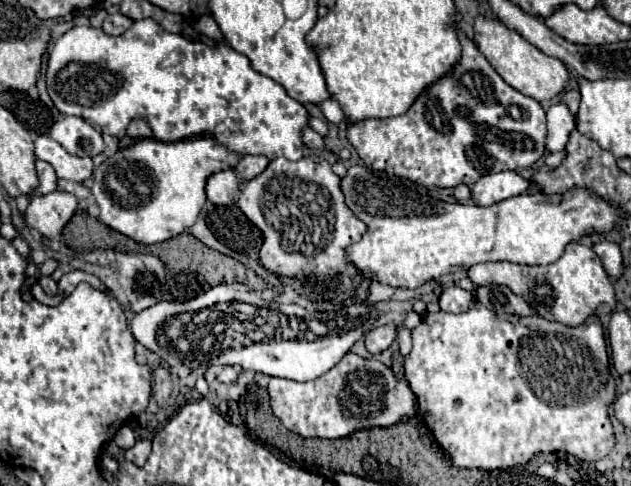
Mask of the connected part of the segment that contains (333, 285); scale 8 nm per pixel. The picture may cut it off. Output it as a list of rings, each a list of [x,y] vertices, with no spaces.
[[[317,155],[303,157],[301,161],[273,159],[259,177],[243,187],[237,203],[245,217],[263,233],[259,263],[265,269],[299,281],[313,277],[315,283],[331,291],[337,289],[339,275],[349,265],[347,249],[367,231],[367,225],[347,207],[341,179]]]

